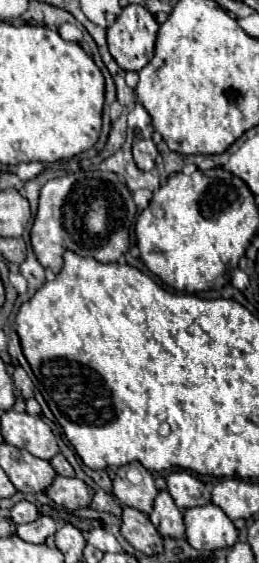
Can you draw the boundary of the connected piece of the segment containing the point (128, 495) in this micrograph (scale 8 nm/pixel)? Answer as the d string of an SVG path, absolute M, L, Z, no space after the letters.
M129 465L117 469L117 477L113 481L113 495L123 505L139 509L139 511L143 511L143 513L149 515L151 509L153 509L153 499L157 497L157 487L153 483L153 475L143 465L137 465L137 469L143 475L143 479L141 479L141 483L133 485L127 479L127 469L129 469Z

